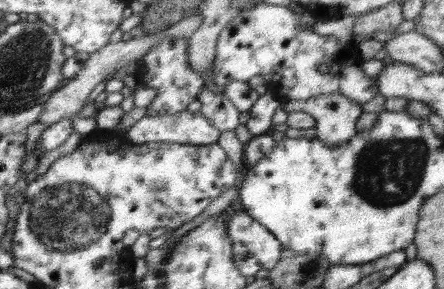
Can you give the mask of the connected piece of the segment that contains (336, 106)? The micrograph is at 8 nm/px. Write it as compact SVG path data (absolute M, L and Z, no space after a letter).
M329 93L309 100L288 100L283 103L287 113L303 111L315 118L316 137L329 147L339 147L359 134L357 121L363 107L341 93Z

